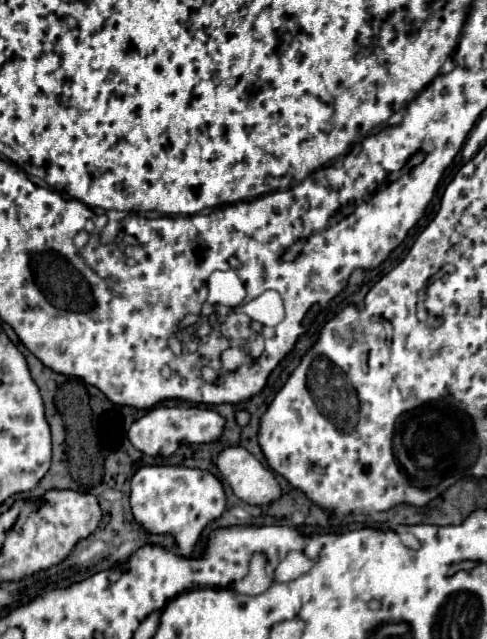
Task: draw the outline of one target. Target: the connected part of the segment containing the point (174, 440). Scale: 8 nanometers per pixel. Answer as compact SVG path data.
M154 407L152 411L148 411L142 419L138 419L130 431L130 443L146 453L146 455L154 455L154 457L168 457L172 455L180 445L184 443L216 443L222 437L224 431L224 419L208 407Z

